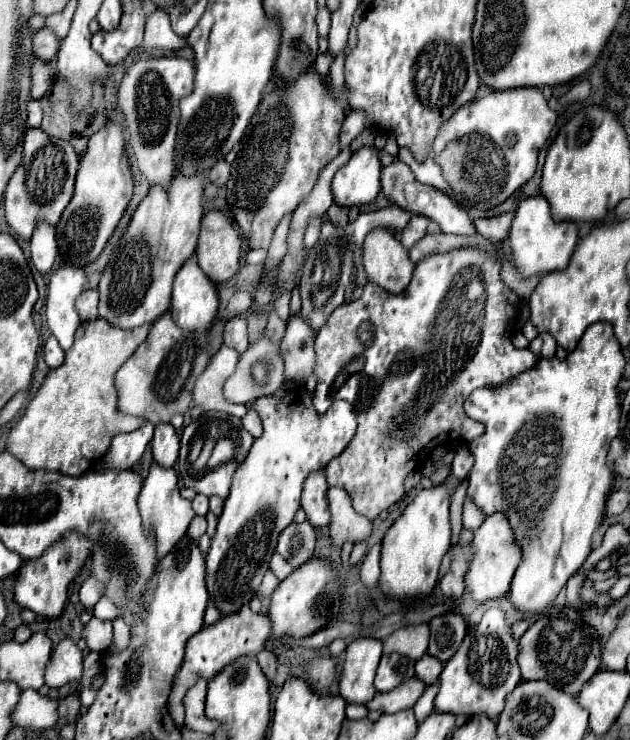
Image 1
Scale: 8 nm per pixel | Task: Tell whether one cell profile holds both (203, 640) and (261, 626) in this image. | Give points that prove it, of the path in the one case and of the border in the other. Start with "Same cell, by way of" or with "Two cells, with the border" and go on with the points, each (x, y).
Same cell, by way of (233, 642), (240, 637)

